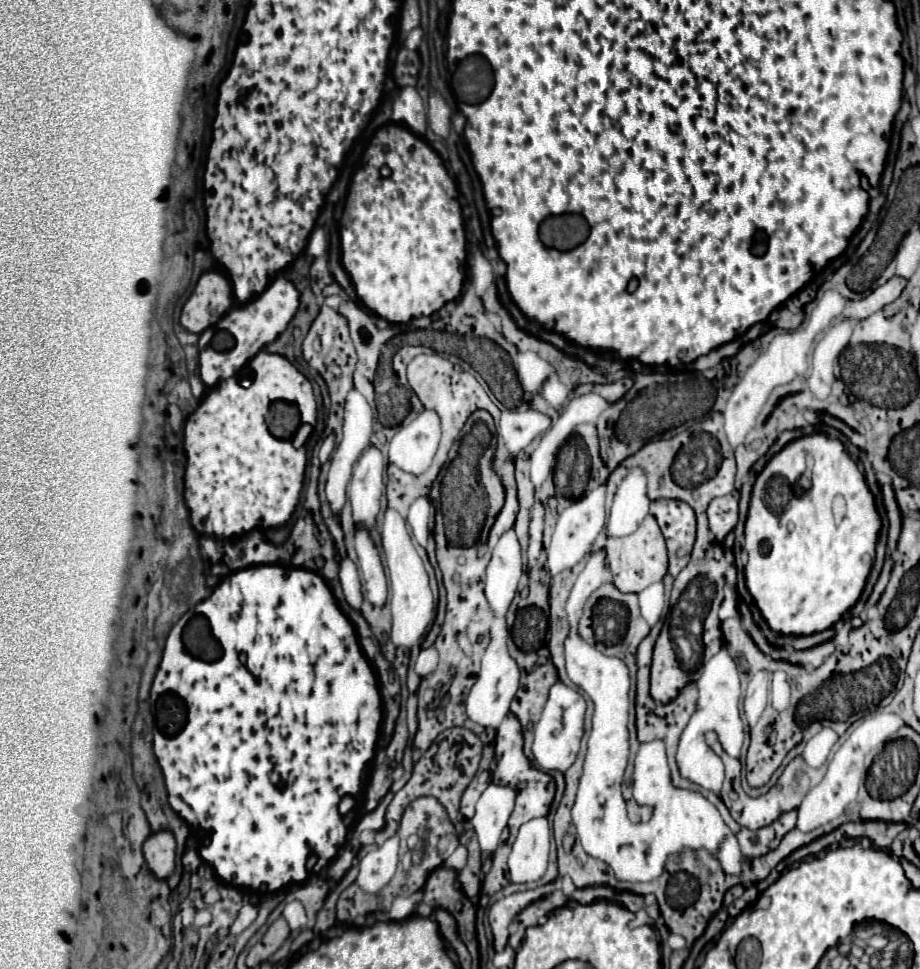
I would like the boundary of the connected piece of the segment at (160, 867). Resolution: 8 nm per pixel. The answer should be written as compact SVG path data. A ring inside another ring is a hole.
M170 831L152 833L144 841L144 859L156 879L168 879L174 871L176 843Z

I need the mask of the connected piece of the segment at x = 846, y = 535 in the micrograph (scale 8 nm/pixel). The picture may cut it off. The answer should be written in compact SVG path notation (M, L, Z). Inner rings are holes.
M816 433L800 437L776 453L752 487L744 531L744 549L748 551L748 563L744 567L746 589L770 629L780 635L802 637L826 631L836 621L840 621L844 613L856 605L866 585L870 567L874 563L880 525L882 523L874 507L874 497L868 491L864 475L860 473L858 465L844 453L844 445L840 441ZM764 487L784 489L782 503L786 503L786 511L780 517L774 517L764 505Z

